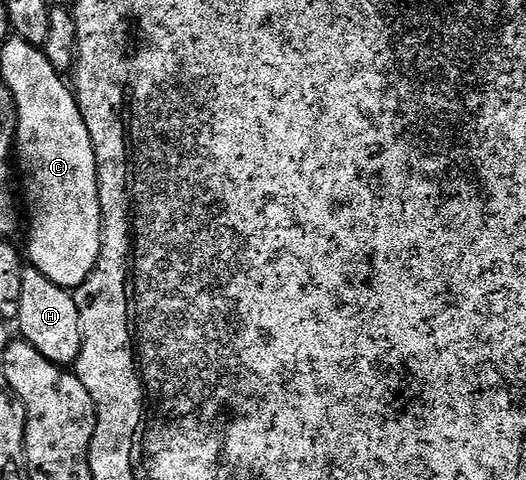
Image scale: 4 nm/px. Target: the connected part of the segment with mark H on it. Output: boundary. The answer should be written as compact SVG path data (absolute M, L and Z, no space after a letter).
M25 267L22 278L22 310L18 327L19 335L38 350L50 362L61 366L75 365L82 350L82 326L76 305L76 297L67 288L59 288L50 278L46 278L36 268Z

